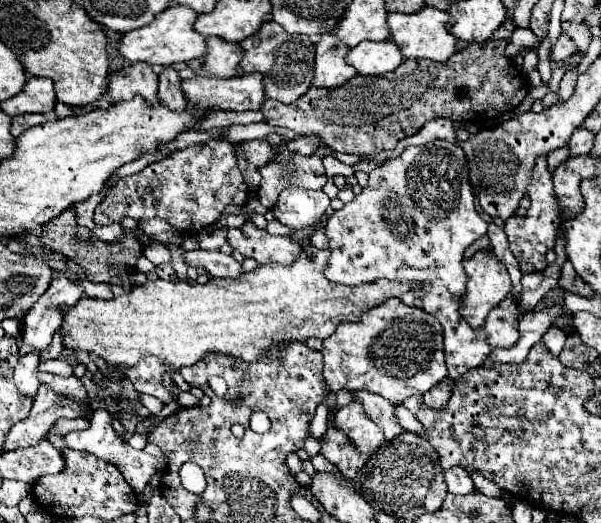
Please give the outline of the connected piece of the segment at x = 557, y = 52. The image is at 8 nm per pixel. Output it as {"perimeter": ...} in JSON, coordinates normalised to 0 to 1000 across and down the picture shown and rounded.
{"perimeter":[[[935,63],[935,67],[928,71],[922,94],[918,94],[918,117],[938,117],[938,113],[945,113],[948,105],[955,105],[958,98],[962,98],[958,82],[955,82],[942,63]]]}

